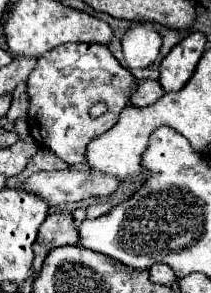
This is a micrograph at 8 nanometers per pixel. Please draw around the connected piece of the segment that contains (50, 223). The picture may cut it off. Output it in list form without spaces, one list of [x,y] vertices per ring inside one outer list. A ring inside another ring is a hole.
[[[67,211],[51,213],[39,227],[39,235],[35,241],[35,259],[33,259],[33,273],[37,275],[41,271],[41,263],[47,257],[47,253],[55,247],[63,245],[77,245],[79,235],[77,227],[73,225],[73,217]]]

